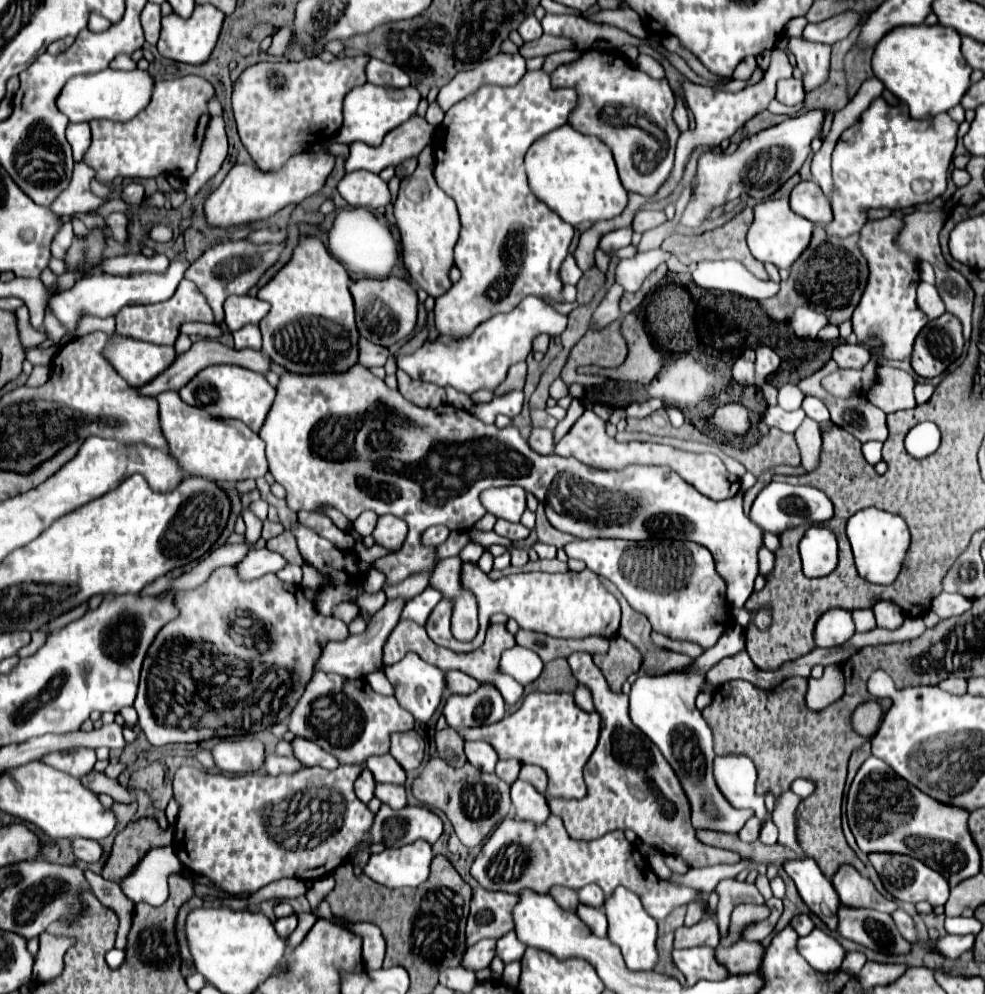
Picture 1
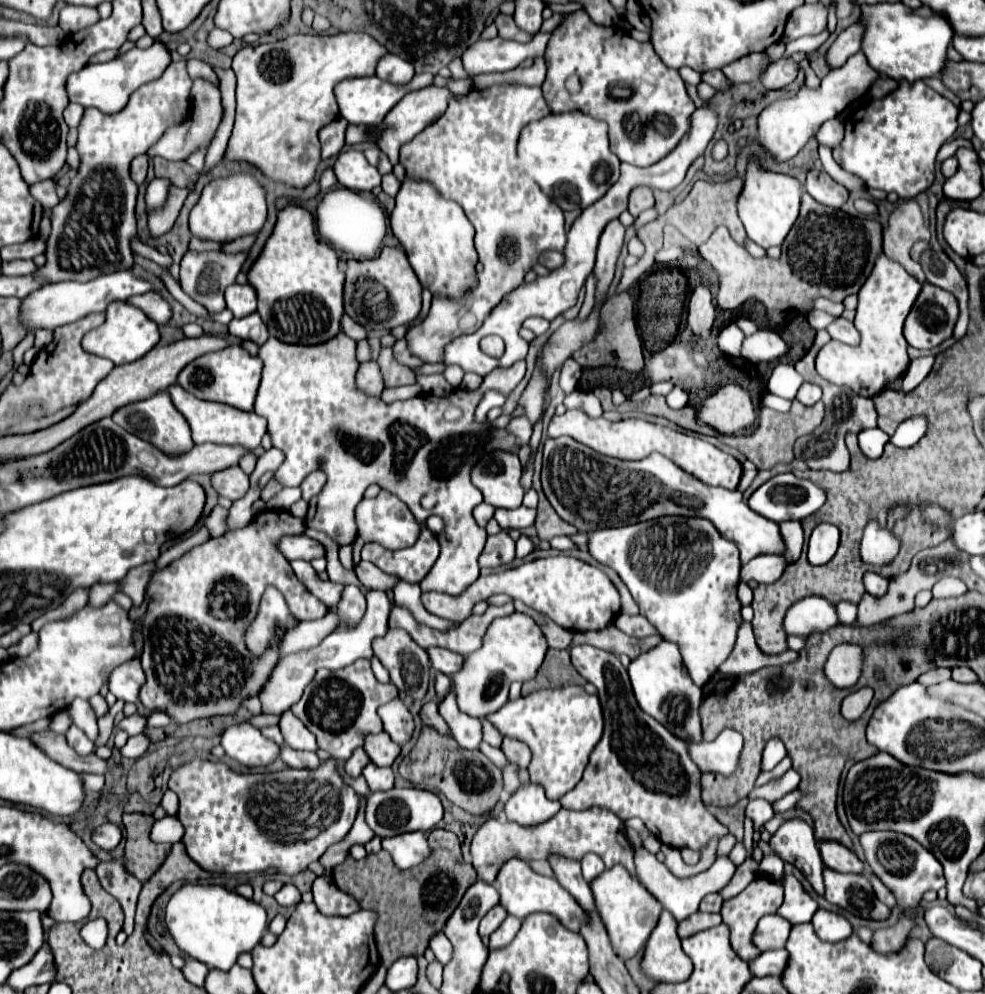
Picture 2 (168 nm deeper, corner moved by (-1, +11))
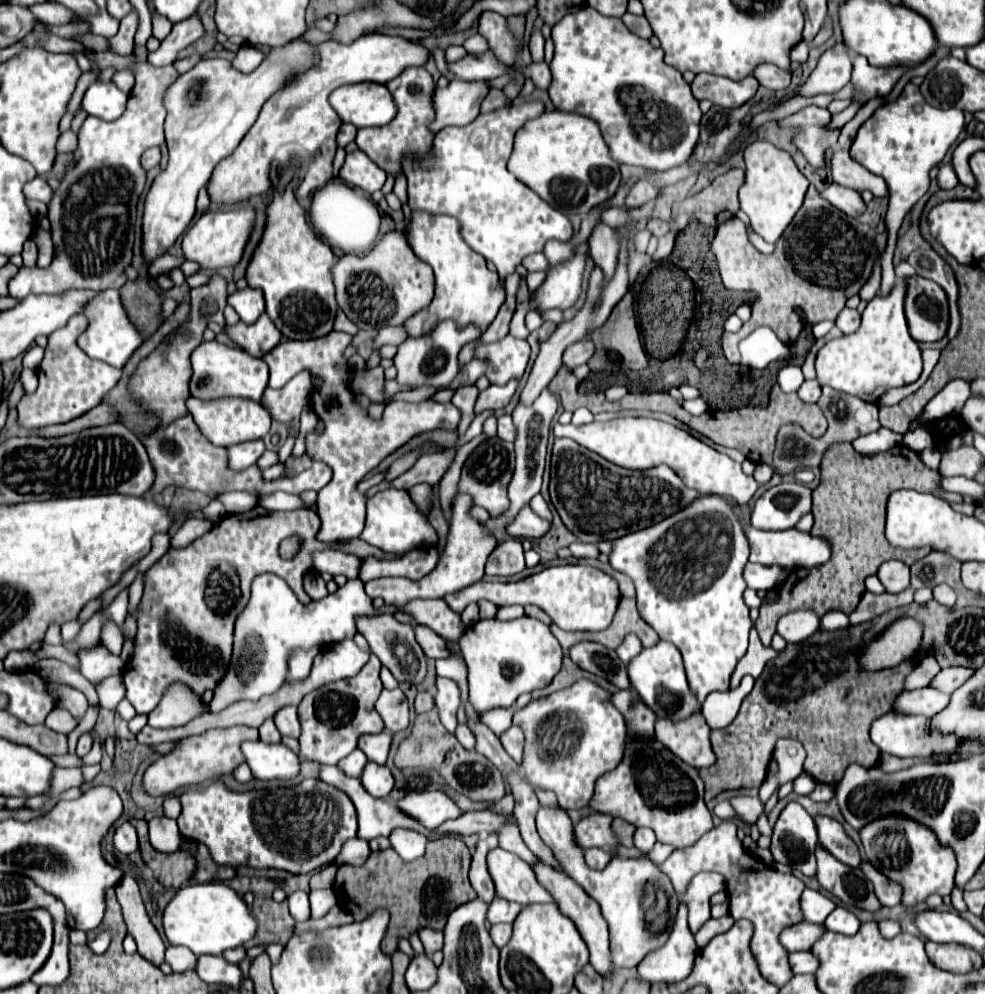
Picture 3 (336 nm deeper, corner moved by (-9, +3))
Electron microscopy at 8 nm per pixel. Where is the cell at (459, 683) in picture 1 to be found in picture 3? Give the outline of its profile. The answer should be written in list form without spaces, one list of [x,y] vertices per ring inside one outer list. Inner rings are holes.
[[[417,626],[415,628],[415,636],[417,636],[417,642],[423,648],[423,652],[425,652],[427,658],[441,660],[441,658],[447,658],[449,656],[447,646],[445,646],[445,640],[441,636],[437,636],[431,628]]]

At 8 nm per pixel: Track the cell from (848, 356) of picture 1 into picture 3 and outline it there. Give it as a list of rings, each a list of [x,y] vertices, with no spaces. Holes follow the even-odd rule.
[[[843,308],[843,312],[839,314],[837,318],[837,328],[843,332],[843,334],[853,334],[859,330],[859,324],[861,324],[861,316],[857,310],[849,310],[849,308]]]

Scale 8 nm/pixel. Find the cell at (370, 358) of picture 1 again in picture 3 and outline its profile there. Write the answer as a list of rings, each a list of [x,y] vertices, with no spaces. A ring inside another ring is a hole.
[[[339,310],[339,314],[337,314],[337,318],[335,318],[335,330],[339,330],[339,332],[347,332],[347,334],[351,334],[351,336],[355,336],[357,332],[359,332],[359,328],[353,324],[353,322],[349,322],[349,318]]]

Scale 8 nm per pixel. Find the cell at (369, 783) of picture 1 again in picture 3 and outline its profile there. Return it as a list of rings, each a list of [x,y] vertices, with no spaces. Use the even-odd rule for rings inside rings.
[[[357,748],[355,752],[351,752],[347,758],[343,758],[337,766],[347,774],[347,776],[353,776],[353,778],[361,778],[361,774],[363,774],[363,768],[365,768],[365,764],[367,764],[369,760],[367,760],[367,756]]]

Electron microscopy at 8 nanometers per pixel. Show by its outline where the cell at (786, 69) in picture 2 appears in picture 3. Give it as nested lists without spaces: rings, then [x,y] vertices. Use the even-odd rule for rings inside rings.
[[[775,64],[757,66],[753,76],[759,80],[761,86],[765,86],[769,90],[785,90],[791,84],[791,72],[775,68]]]

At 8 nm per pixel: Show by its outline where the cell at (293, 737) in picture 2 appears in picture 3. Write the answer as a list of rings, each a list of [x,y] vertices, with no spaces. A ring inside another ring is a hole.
[[[287,706],[287,708],[279,710],[279,714],[275,714],[273,720],[275,720],[281,736],[289,736],[289,738],[299,738],[301,736],[301,724],[299,724],[295,706]]]

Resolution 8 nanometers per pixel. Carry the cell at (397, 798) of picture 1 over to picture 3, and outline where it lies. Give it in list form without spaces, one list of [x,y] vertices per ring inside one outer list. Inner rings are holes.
[[[369,762],[363,770],[361,782],[365,786],[365,790],[373,796],[373,798],[387,798],[389,792],[393,790],[393,776],[389,772],[387,766],[379,766],[375,762]]]

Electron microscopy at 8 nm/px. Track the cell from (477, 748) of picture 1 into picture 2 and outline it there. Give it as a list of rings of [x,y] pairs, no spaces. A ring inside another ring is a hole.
[[[451,686],[449,694],[439,702],[439,714],[447,722],[451,736],[457,740],[457,744],[461,748],[467,748],[467,750],[479,748],[479,744],[481,744],[481,722],[479,722],[479,718],[471,718],[457,708],[453,686]]]

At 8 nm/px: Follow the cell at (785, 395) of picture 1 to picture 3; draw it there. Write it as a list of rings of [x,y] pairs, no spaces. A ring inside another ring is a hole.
[[[793,364],[783,366],[779,370],[779,374],[777,374],[777,384],[779,384],[779,388],[783,392],[799,392],[799,388],[801,388],[803,382],[805,382],[805,378],[803,378],[801,368],[793,366]]]

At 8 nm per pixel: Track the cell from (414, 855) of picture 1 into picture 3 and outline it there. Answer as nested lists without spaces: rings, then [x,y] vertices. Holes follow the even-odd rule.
[[[393,830],[391,832],[391,848],[407,862],[417,860],[425,854],[425,846],[427,846],[427,838],[415,830]]]

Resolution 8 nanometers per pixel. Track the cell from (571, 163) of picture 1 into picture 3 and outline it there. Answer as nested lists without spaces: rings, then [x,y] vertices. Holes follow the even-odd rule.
[[[557,110],[545,112],[519,130],[507,168],[549,206],[567,216],[587,216],[593,206],[609,200],[621,184],[619,164],[611,158],[599,124],[585,116]]]

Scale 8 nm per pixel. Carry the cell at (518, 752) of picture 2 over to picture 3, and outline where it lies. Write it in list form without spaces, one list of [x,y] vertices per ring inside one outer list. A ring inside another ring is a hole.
[[[511,726],[503,736],[501,736],[501,744],[503,748],[507,750],[507,754],[517,762],[521,764],[523,762],[523,746],[525,746],[525,736],[521,732],[521,728],[517,726]]]

